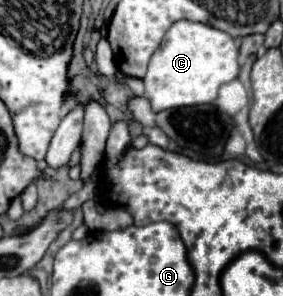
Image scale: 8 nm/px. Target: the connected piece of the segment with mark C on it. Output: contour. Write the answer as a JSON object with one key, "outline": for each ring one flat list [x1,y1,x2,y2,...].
{"outline":[[179,20,175,22,161,46,151,56,145,82,145,98,151,102,155,112,181,106,209,104,217,98,219,86,231,82,239,74,239,40,231,38,227,32,217,30,209,24]]}

